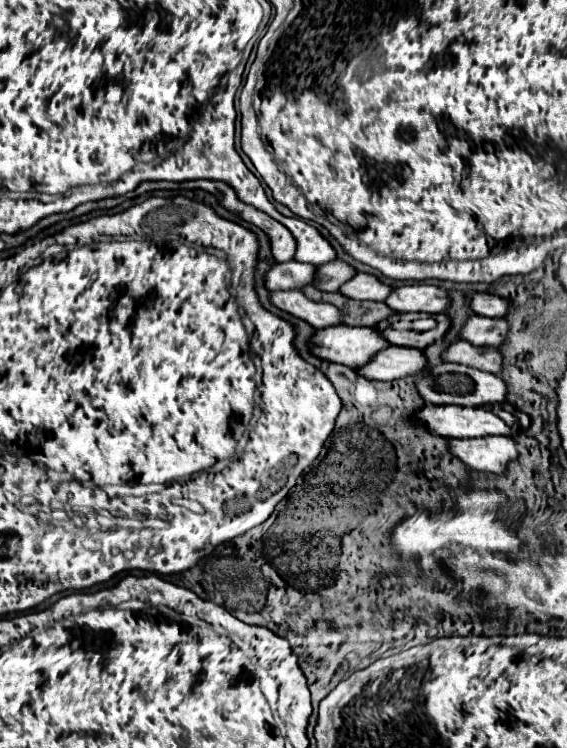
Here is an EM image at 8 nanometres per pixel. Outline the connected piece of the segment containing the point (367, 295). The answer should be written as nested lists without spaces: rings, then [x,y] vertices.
[[[355,274],[351,280],[347,280],[341,288],[339,294],[351,300],[385,300],[389,296],[391,288],[381,284],[375,276],[371,274]]]

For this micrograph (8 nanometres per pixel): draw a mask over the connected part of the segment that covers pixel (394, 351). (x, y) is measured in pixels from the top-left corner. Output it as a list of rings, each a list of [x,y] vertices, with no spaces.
[[[387,346],[379,350],[367,364],[353,368],[359,376],[367,380],[397,380],[405,376],[413,376],[421,368],[425,368],[425,356],[417,348],[401,348]]]

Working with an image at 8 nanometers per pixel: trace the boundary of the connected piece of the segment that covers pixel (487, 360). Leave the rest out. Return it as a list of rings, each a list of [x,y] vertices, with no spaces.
[[[457,340],[443,350],[441,358],[443,362],[455,362],[455,364],[471,366],[471,368],[491,372],[491,374],[501,372],[501,354],[497,352],[497,348],[491,348],[491,346],[479,348],[465,340]]]

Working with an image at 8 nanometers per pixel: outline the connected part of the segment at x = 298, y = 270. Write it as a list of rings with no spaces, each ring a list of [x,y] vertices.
[[[283,262],[273,264],[273,268],[265,274],[263,282],[267,290],[299,290],[305,284],[311,284],[313,280],[313,264],[301,264],[301,262]]]

